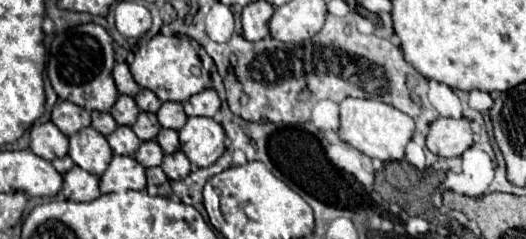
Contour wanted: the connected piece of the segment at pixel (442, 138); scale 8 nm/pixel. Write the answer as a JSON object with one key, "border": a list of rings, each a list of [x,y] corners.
{"border":[[[438,118],[430,124],[426,146],[432,154],[442,158],[462,156],[472,146],[472,128],[466,118]]]}

